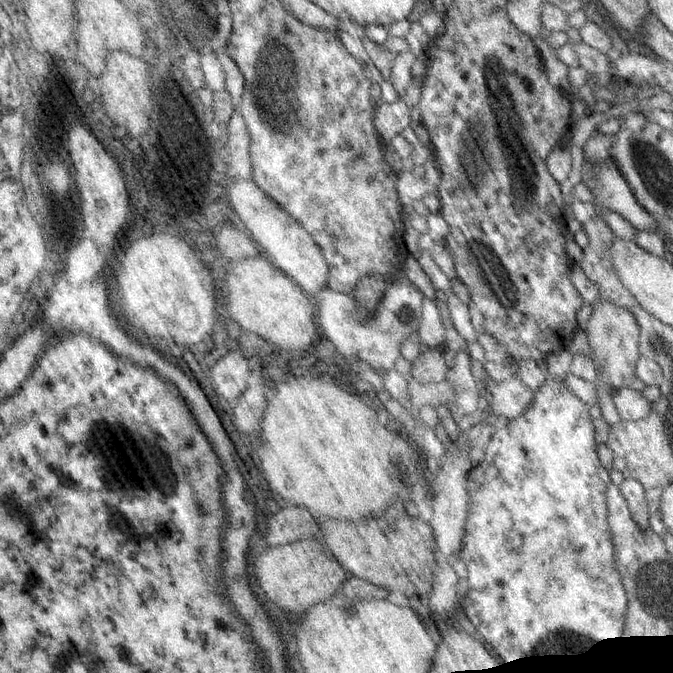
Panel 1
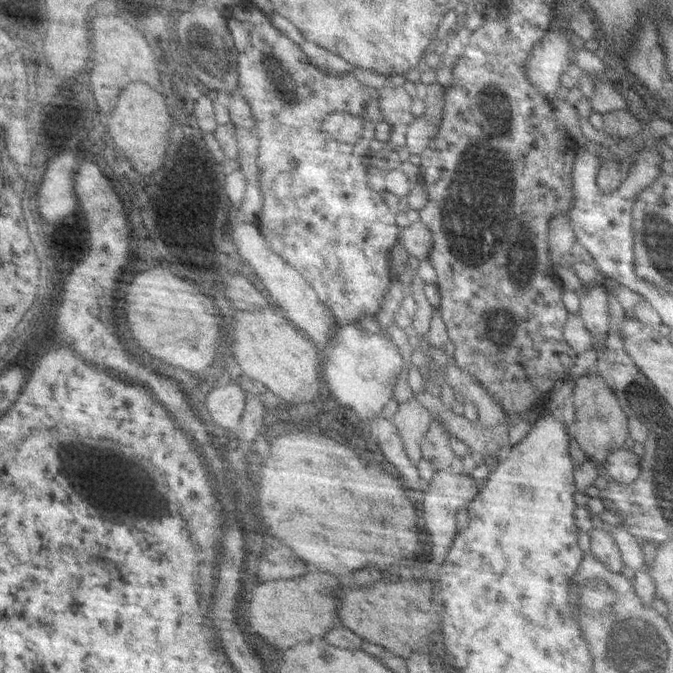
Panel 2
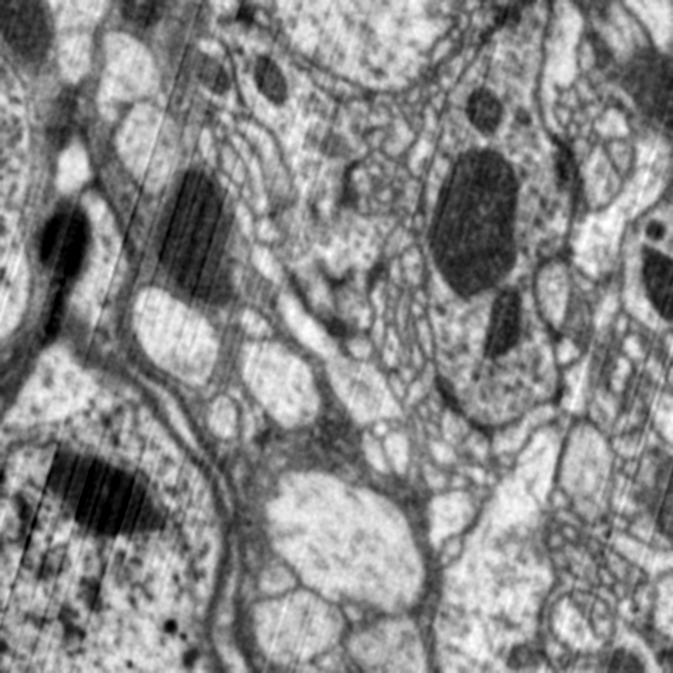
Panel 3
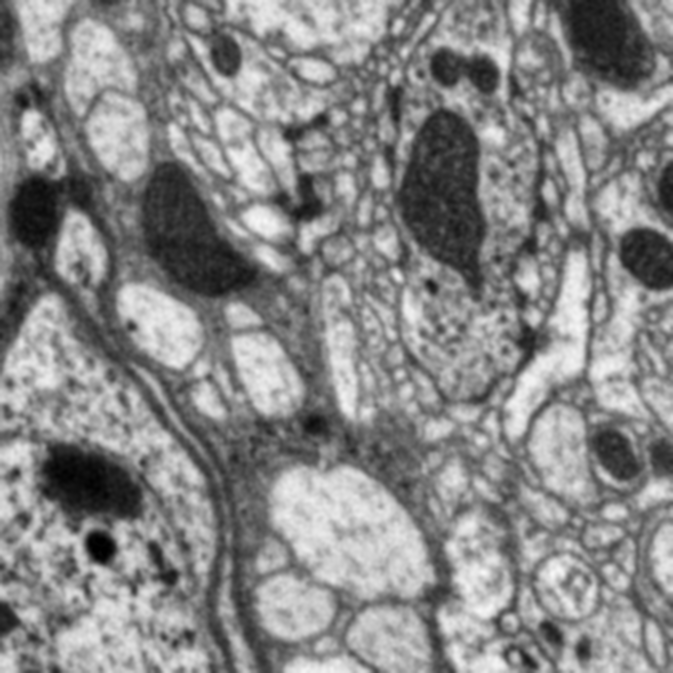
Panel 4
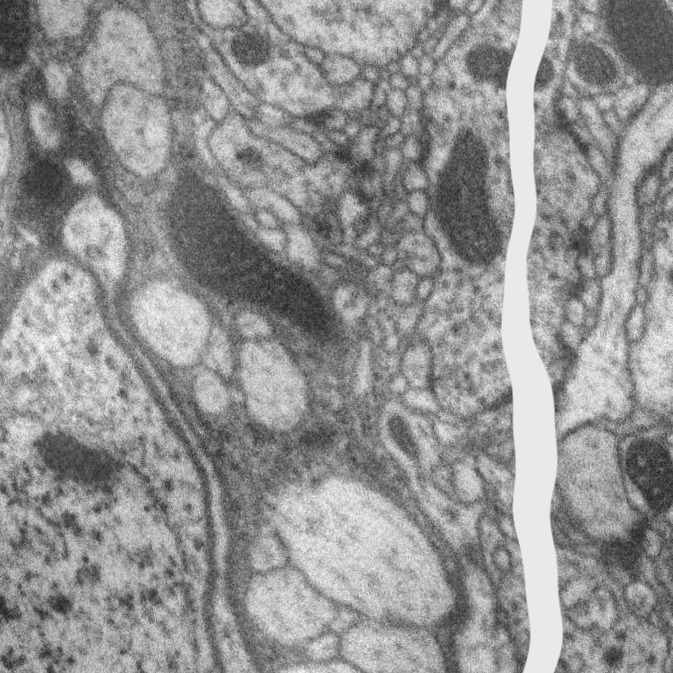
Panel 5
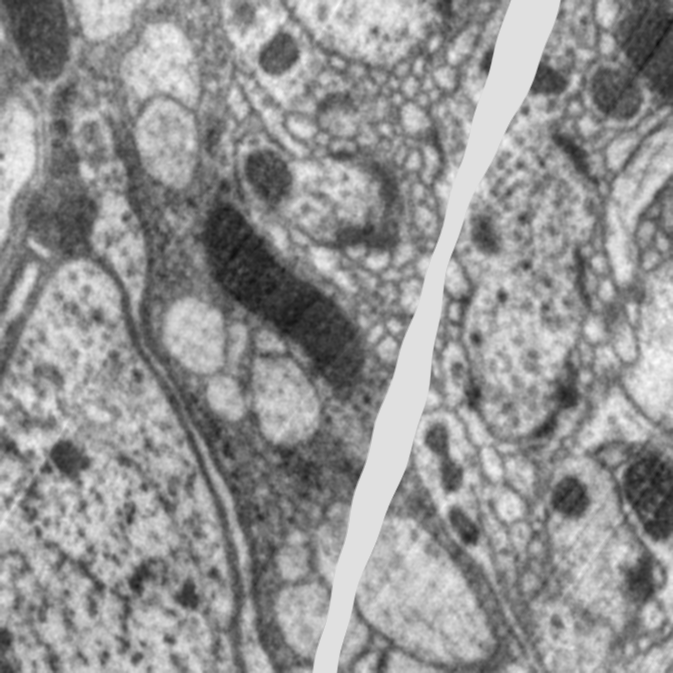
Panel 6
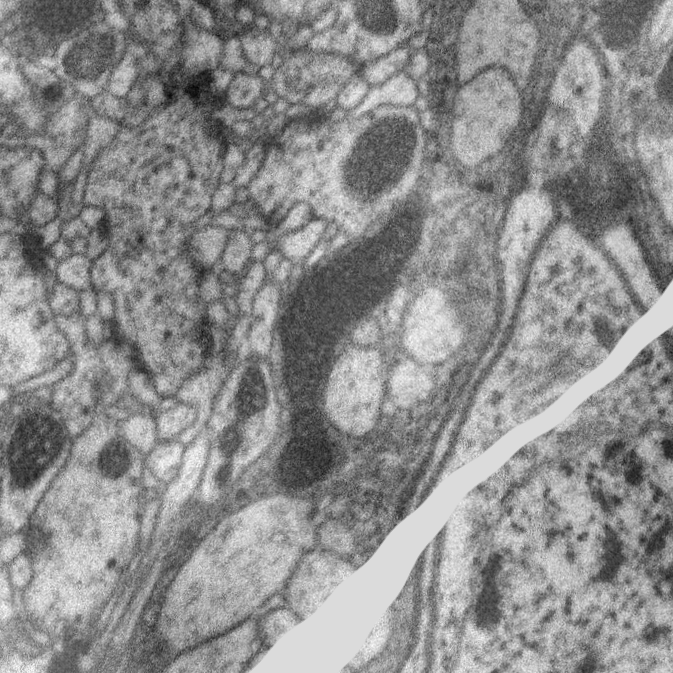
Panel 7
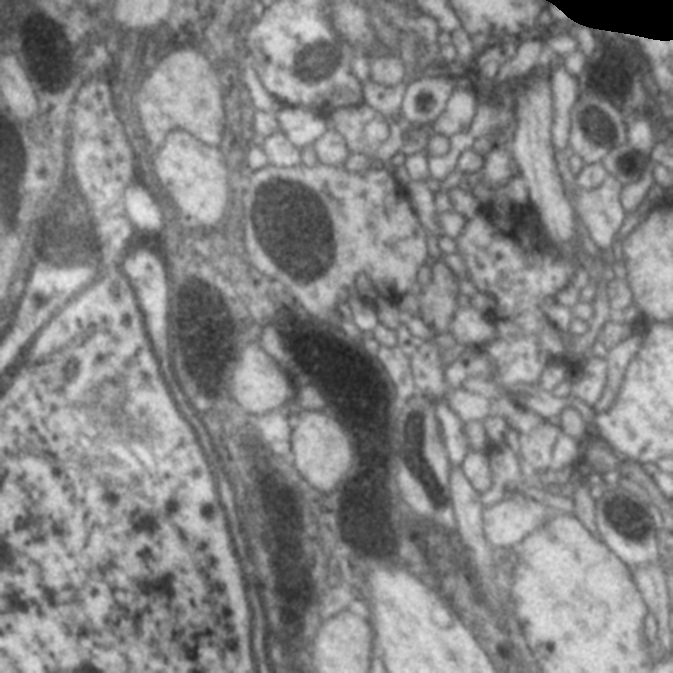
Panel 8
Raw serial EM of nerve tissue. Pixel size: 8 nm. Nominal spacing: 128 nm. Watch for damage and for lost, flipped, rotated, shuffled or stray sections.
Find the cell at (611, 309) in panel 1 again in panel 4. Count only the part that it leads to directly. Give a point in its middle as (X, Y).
(560, 446)

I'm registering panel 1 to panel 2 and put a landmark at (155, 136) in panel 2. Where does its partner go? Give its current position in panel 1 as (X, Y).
(151, 105)

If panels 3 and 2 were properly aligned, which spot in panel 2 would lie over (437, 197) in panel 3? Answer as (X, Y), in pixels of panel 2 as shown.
(440, 177)

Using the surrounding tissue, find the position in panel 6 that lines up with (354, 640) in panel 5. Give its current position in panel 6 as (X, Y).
(380, 659)

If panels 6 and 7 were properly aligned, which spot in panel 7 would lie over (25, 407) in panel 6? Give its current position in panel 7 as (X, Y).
(652, 406)

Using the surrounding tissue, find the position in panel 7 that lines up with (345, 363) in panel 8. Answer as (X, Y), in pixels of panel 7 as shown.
(321, 301)

